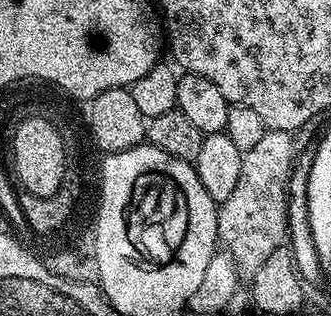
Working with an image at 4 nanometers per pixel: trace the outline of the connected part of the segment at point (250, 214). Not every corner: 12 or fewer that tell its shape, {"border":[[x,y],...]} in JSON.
{"border":[[289,131],[243,152],[218,204],[219,242],[240,276],[288,242]]}

